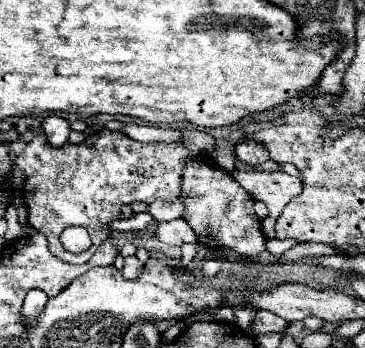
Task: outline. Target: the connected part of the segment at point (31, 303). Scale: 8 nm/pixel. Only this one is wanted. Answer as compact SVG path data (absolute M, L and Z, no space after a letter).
M30 290L25 297L22 314L31 321L37 321L37 317L42 313L47 301L48 297L42 290Z

